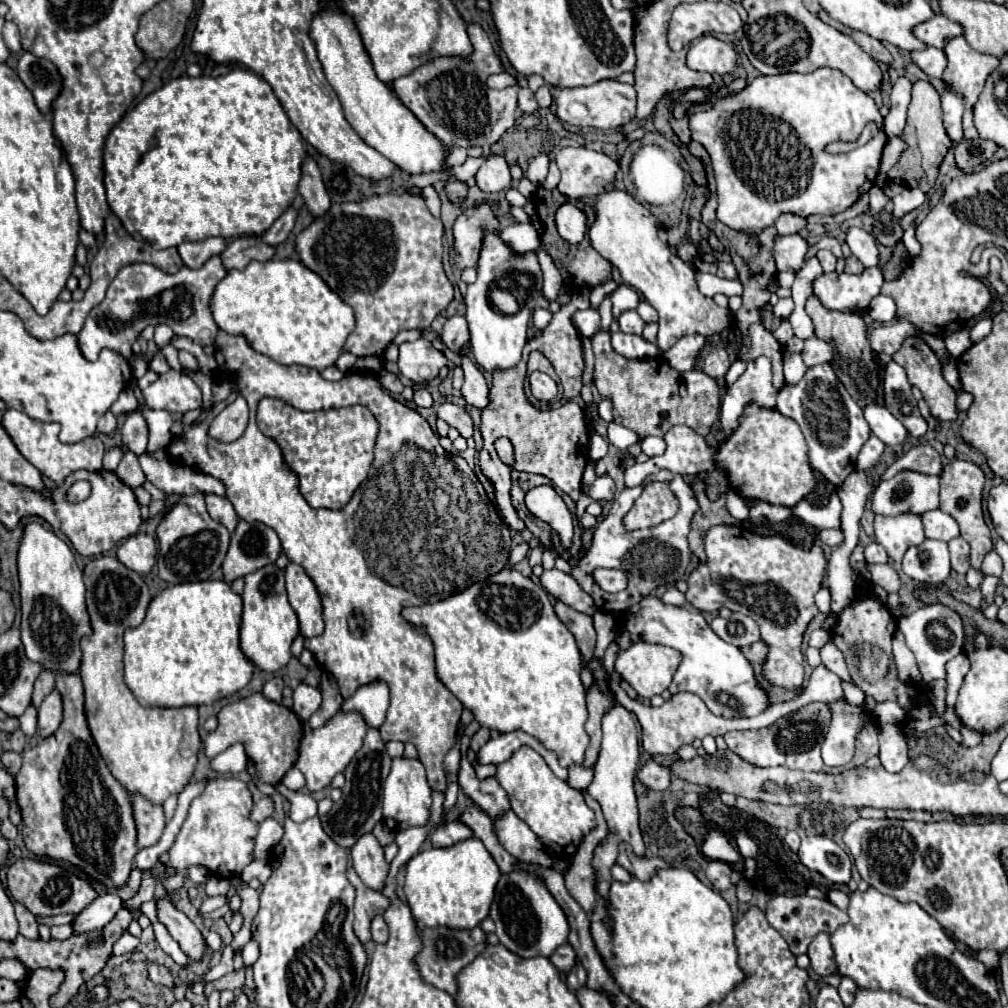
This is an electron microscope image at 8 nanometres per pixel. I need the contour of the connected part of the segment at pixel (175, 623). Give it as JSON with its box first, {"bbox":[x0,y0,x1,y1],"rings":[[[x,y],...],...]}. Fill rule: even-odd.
{"bbox":[125,581,253,707],"rings":[[[225,581],[179,583],[161,591],[151,599],[141,625],[125,631],[125,683],[149,707],[187,707],[211,705],[221,697],[229,697],[243,689],[253,675],[253,663],[241,653],[239,625],[243,601]]]}

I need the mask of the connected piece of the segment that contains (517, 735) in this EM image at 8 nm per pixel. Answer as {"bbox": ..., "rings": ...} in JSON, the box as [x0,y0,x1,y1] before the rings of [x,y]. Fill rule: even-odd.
{"bbox":[477,731,567,779],"rings":[[[511,731],[511,733],[501,733],[499,737],[495,739],[489,739],[481,751],[477,753],[477,763],[493,763],[493,765],[499,765],[503,761],[507,761],[519,747],[531,747],[535,749],[543,759],[545,763],[551,767],[551,771],[559,777],[559,779],[567,779],[567,769],[561,767],[557,763],[557,755],[549,749],[545,749],[535,737],[523,733],[523,731]]]}

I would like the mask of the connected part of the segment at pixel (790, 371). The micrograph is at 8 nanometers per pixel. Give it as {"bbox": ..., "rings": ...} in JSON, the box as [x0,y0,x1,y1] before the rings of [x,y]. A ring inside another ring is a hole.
{"bbox":[783,351,807,385],"rings":[[[785,351],[785,355],[783,355],[783,367],[785,367],[785,381],[789,385],[795,385],[797,381],[801,381],[801,377],[807,371],[801,355],[799,353],[789,353],[789,351]]]}

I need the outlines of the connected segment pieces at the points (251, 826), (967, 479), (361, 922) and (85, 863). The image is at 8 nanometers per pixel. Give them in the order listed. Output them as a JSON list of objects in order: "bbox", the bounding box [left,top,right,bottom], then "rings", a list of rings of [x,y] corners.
[{"bbox":[157,777,259,891],"rings":[[[217,777],[207,783],[203,793],[191,801],[187,819],[169,849],[169,865],[177,869],[173,877],[165,877],[161,869],[157,869],[159,879],[163,881],[167,891],[179,889],[185,881],[185,869],[191,865],[201,865],[209,869],[211,875],[217,877],[237,877],[241,871],[253,861],[255,835],[259,825],[249,819],[249,811],[253,807],[251,793],[247,785],[235,777]]]},{"bbox":[941,461,991,571],"rings":[[[951,461],[943,467],[941,473],[941,511],[949,513],[961,529],[961,537],[971,545],[971,567],[975,571],[981,571],[981,561],[985,557],[985,553],[991,551],[991,531],[985,525],[983,519],[983,511],[981,511],[981,493],[983,493],[983,485],[985,485],[985,475],[983,471],[971,463],[971,461]]]},{"bbox":[347,869,389,945],"rings":[[[353,869],[347,871],[347,879],[349,883],[355,887],[357,897],[355,897],[355,921],[353,921],[353,931],[359,937],[359,941],[365,945],[367,941],[371,941],[371,933],[369,933],[369,923],[375,915],[383,915],[385,909],[389,909],[389,897],[385,897],[383,893],[377,893],[373,889],[367,889],[363,885],[363,881],[355,875]]]},{"bbox":[15,673,137,891],"rings":[[[57,673],[55,689],[63,697],[63,723],[47,739],[39,741],[35,747],[23,751],[23,765],[15,775],[17,803],[23,815],[23,841],[25,847],[37,857],[51,857],[55,861],[67,861],[79,867],[85,875],[99,881],[107,891],[121,889],[127,885],[129,873],[133,869],[133,857],[137,855],[137,827],[133,821],[133,805],[129,801],[129,791],[111,775],[107,769],[87,725],[83,707],[83,683],[79,675]]]}]

